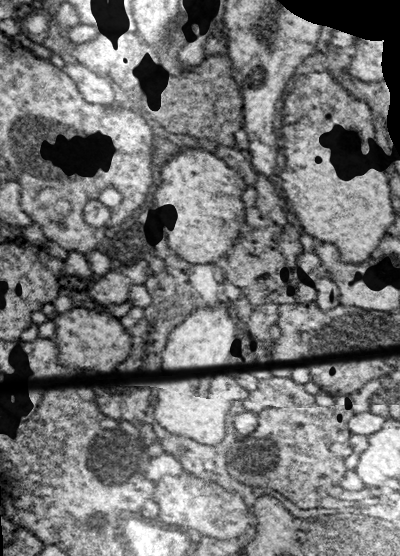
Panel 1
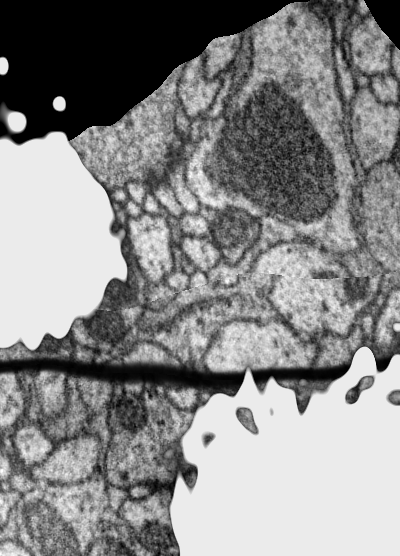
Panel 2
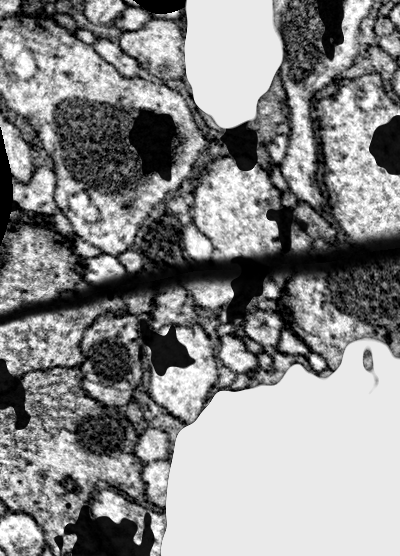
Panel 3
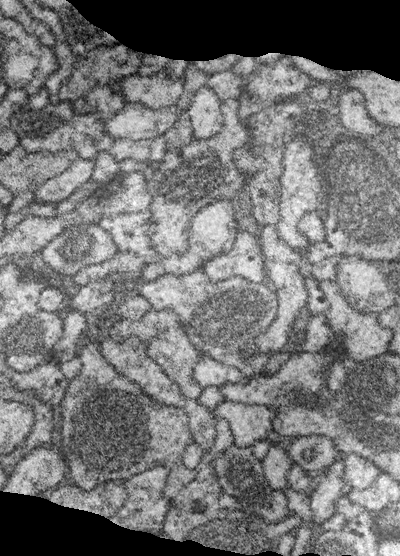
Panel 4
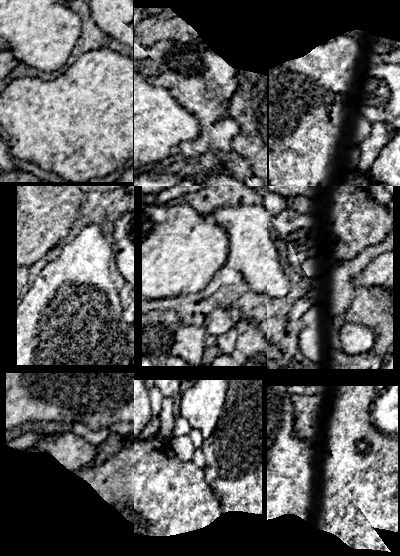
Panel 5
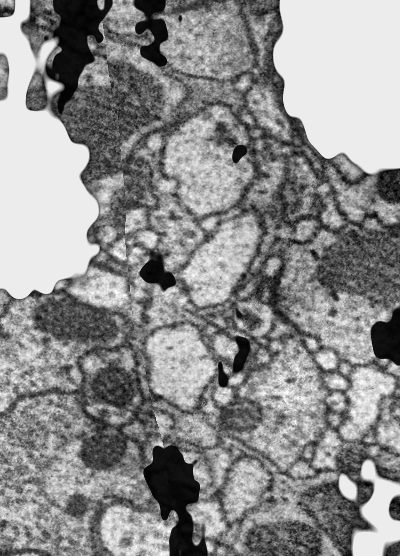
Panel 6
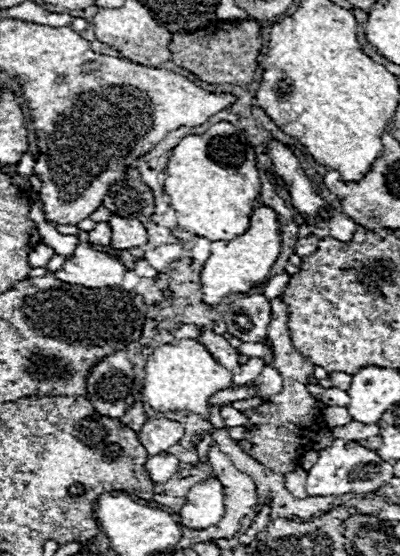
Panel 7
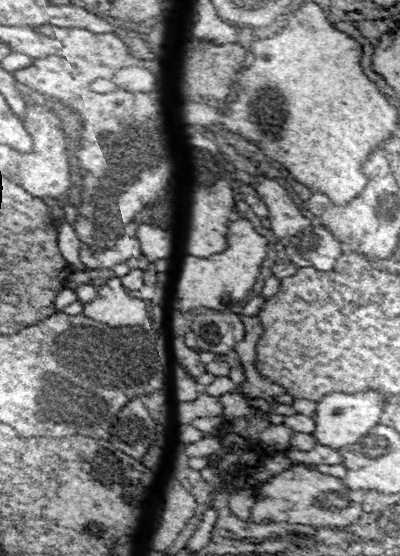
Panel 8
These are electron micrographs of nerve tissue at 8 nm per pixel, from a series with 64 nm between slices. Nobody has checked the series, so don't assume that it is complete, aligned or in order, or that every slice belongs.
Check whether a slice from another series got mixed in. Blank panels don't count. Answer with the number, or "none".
4

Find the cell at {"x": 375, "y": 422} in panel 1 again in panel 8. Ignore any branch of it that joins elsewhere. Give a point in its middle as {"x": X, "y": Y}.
{"x": 298, "y": 423}

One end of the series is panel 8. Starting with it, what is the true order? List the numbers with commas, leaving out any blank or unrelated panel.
8, 7, 5, 2, 6, 3, 1

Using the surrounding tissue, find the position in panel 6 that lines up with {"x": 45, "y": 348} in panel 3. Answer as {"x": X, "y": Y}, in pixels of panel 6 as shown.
{"x": 41, "y": 366}

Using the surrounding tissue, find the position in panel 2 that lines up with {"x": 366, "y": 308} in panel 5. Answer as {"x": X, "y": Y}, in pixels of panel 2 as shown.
{"x": 67, "y": 402}

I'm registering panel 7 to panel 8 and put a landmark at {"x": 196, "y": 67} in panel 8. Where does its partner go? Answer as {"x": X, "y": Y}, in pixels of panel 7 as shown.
{"x": 222, "y": 52}

